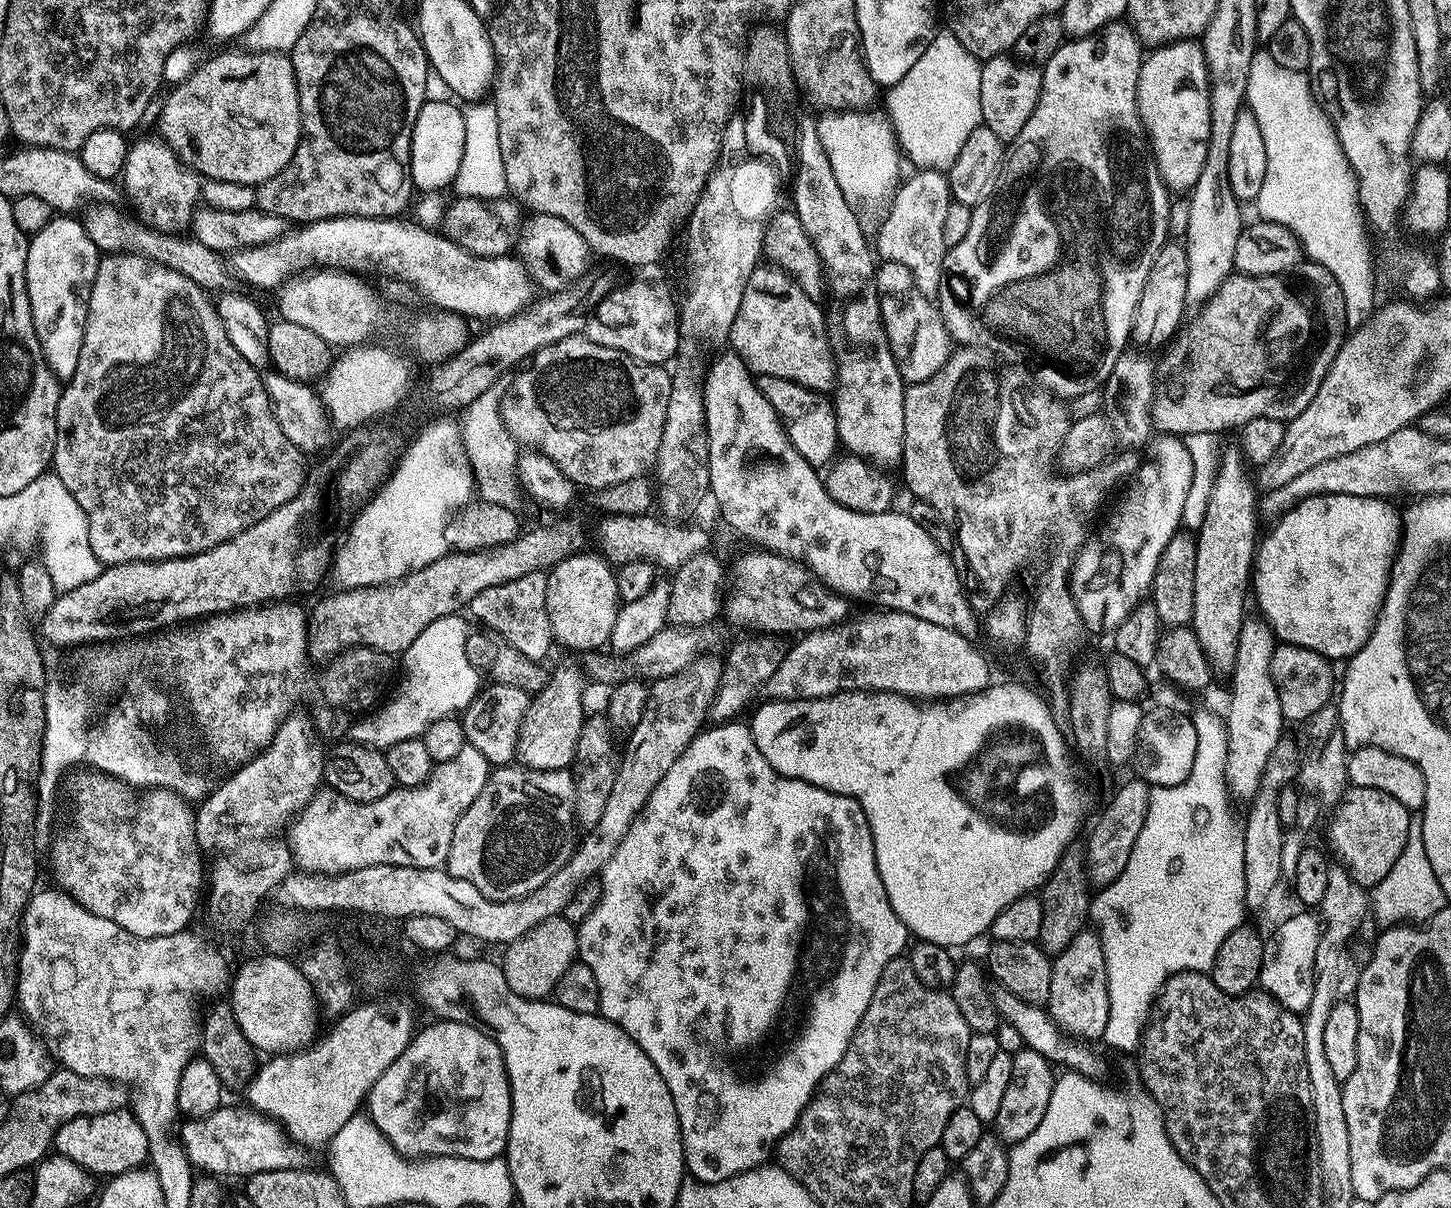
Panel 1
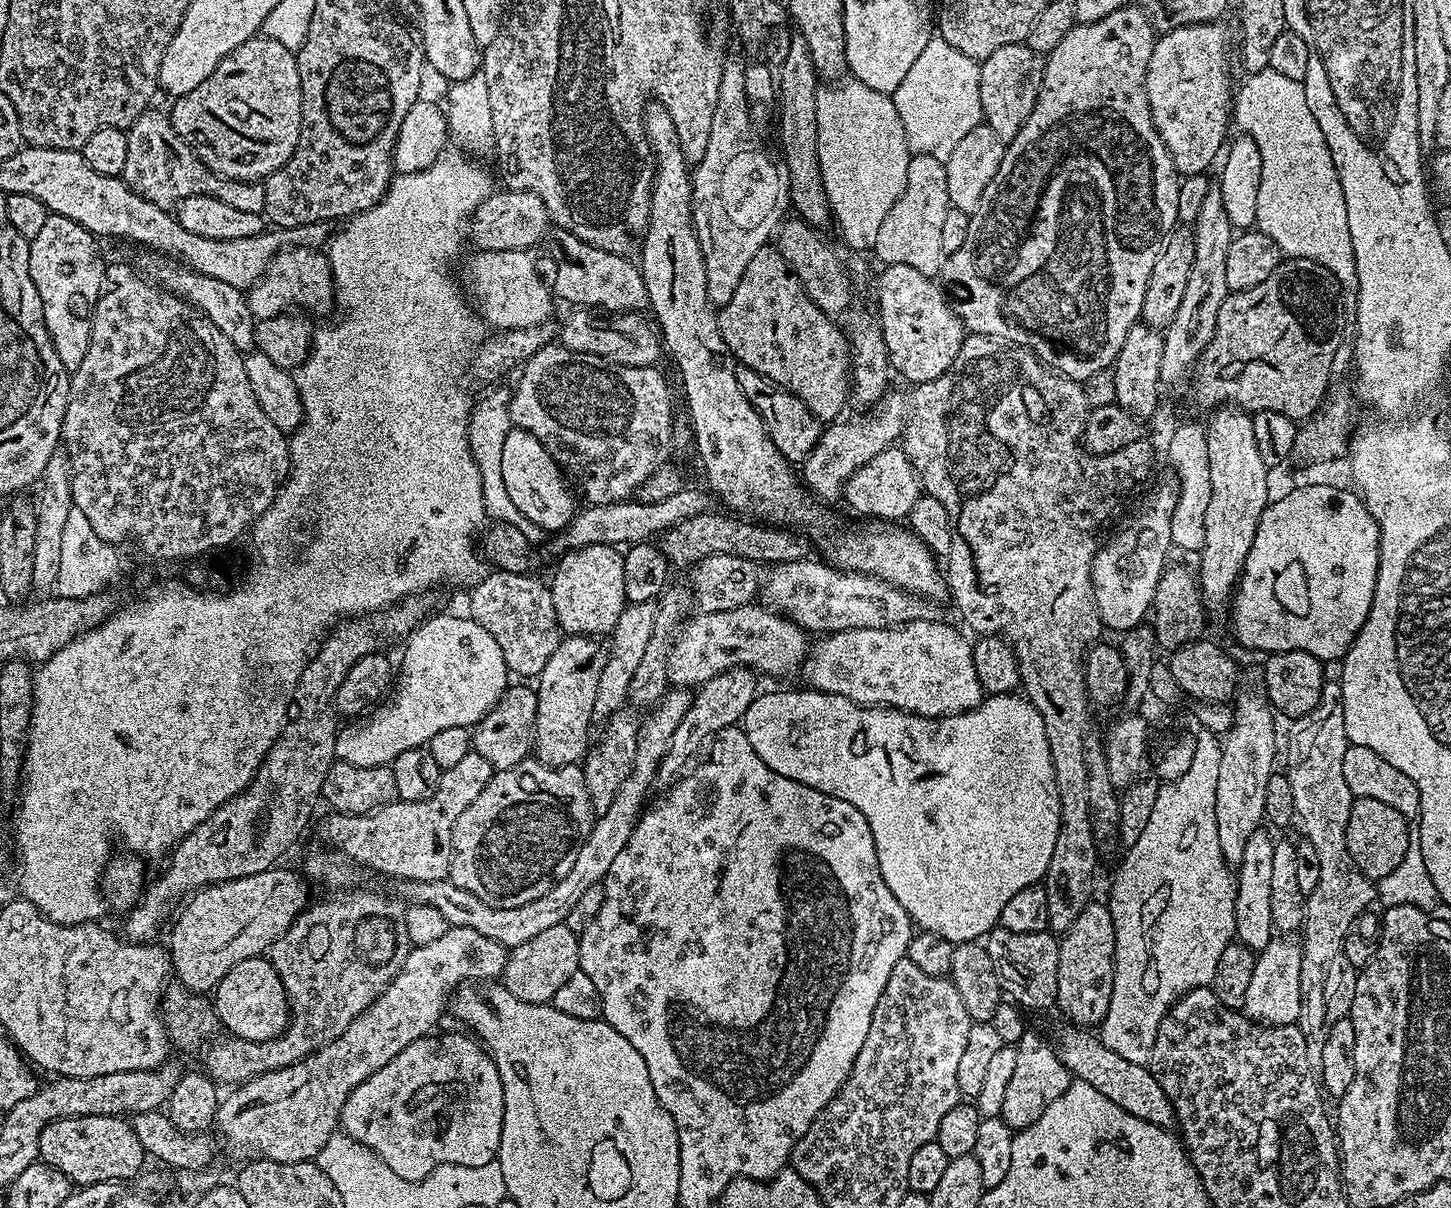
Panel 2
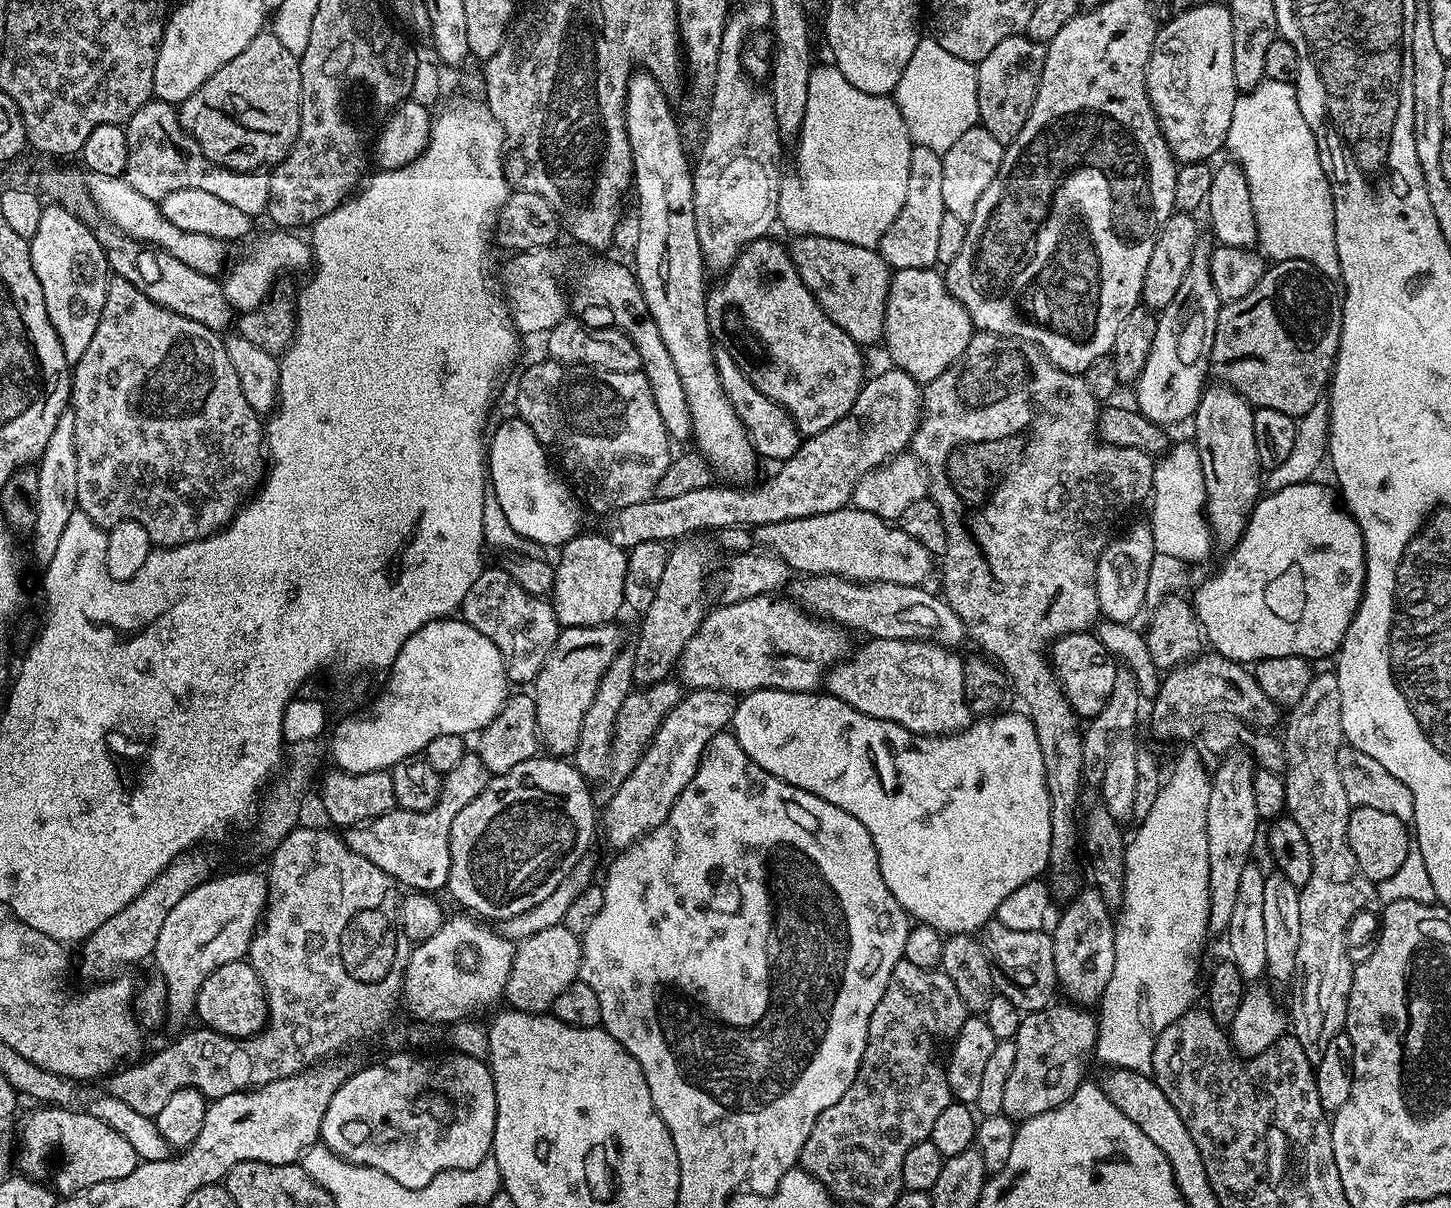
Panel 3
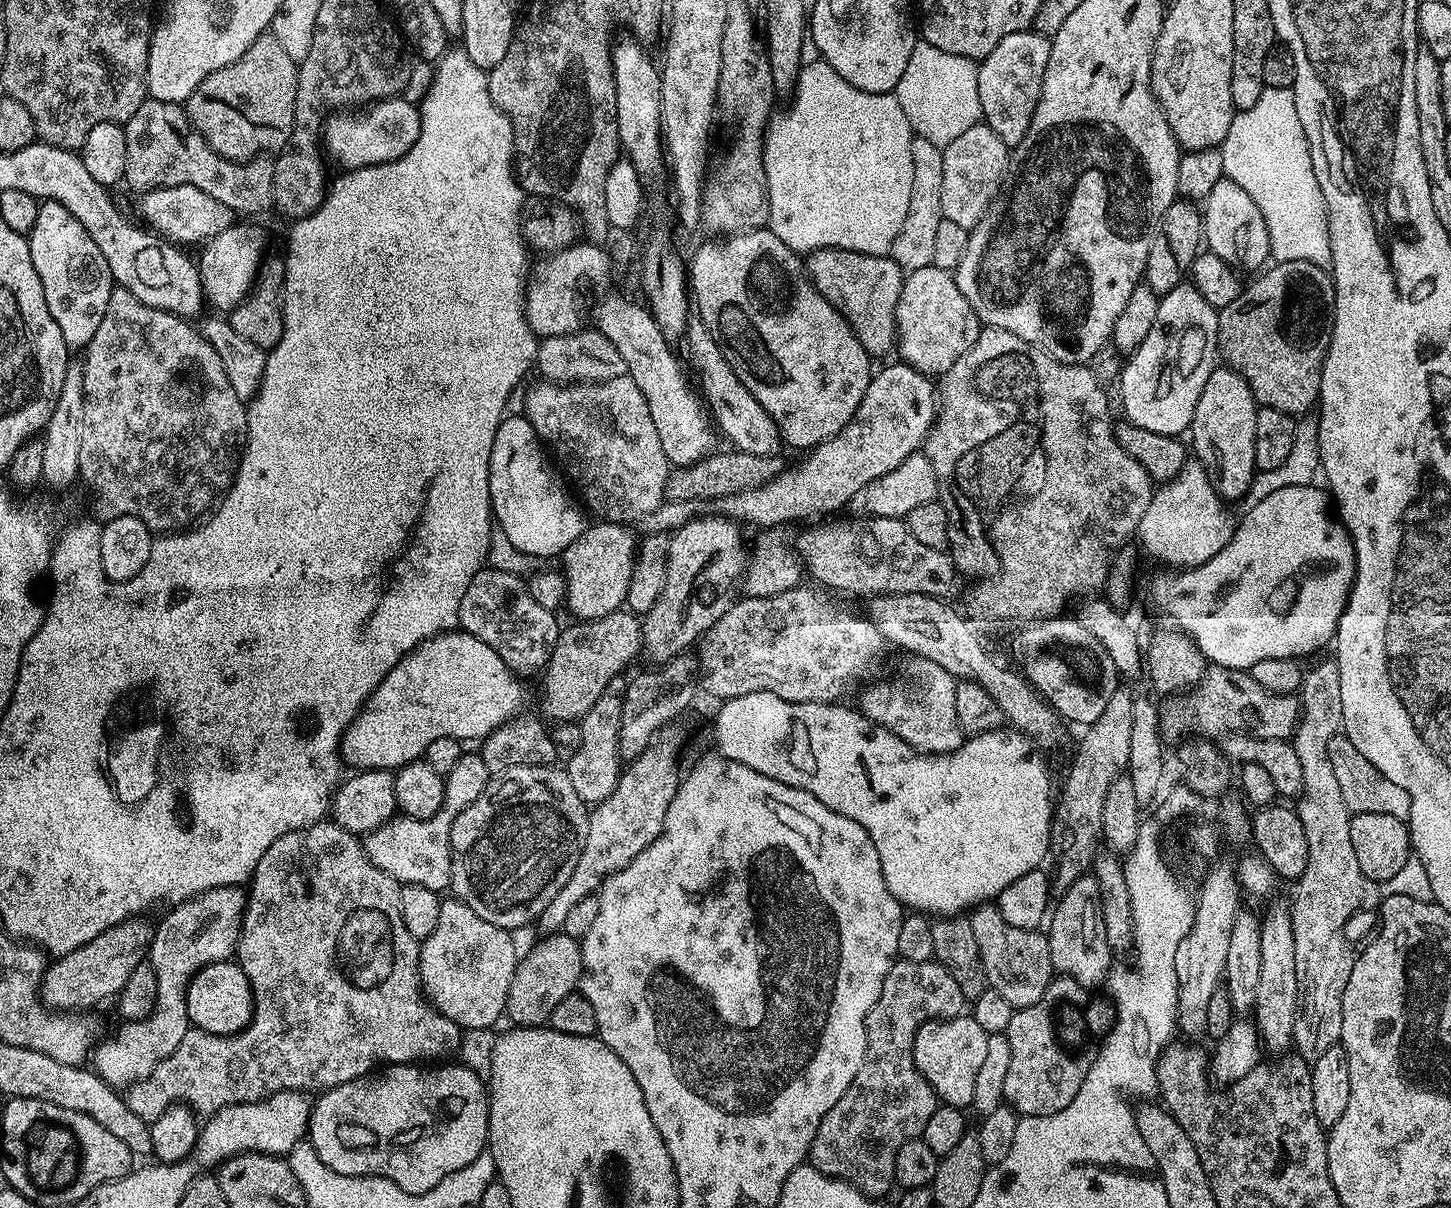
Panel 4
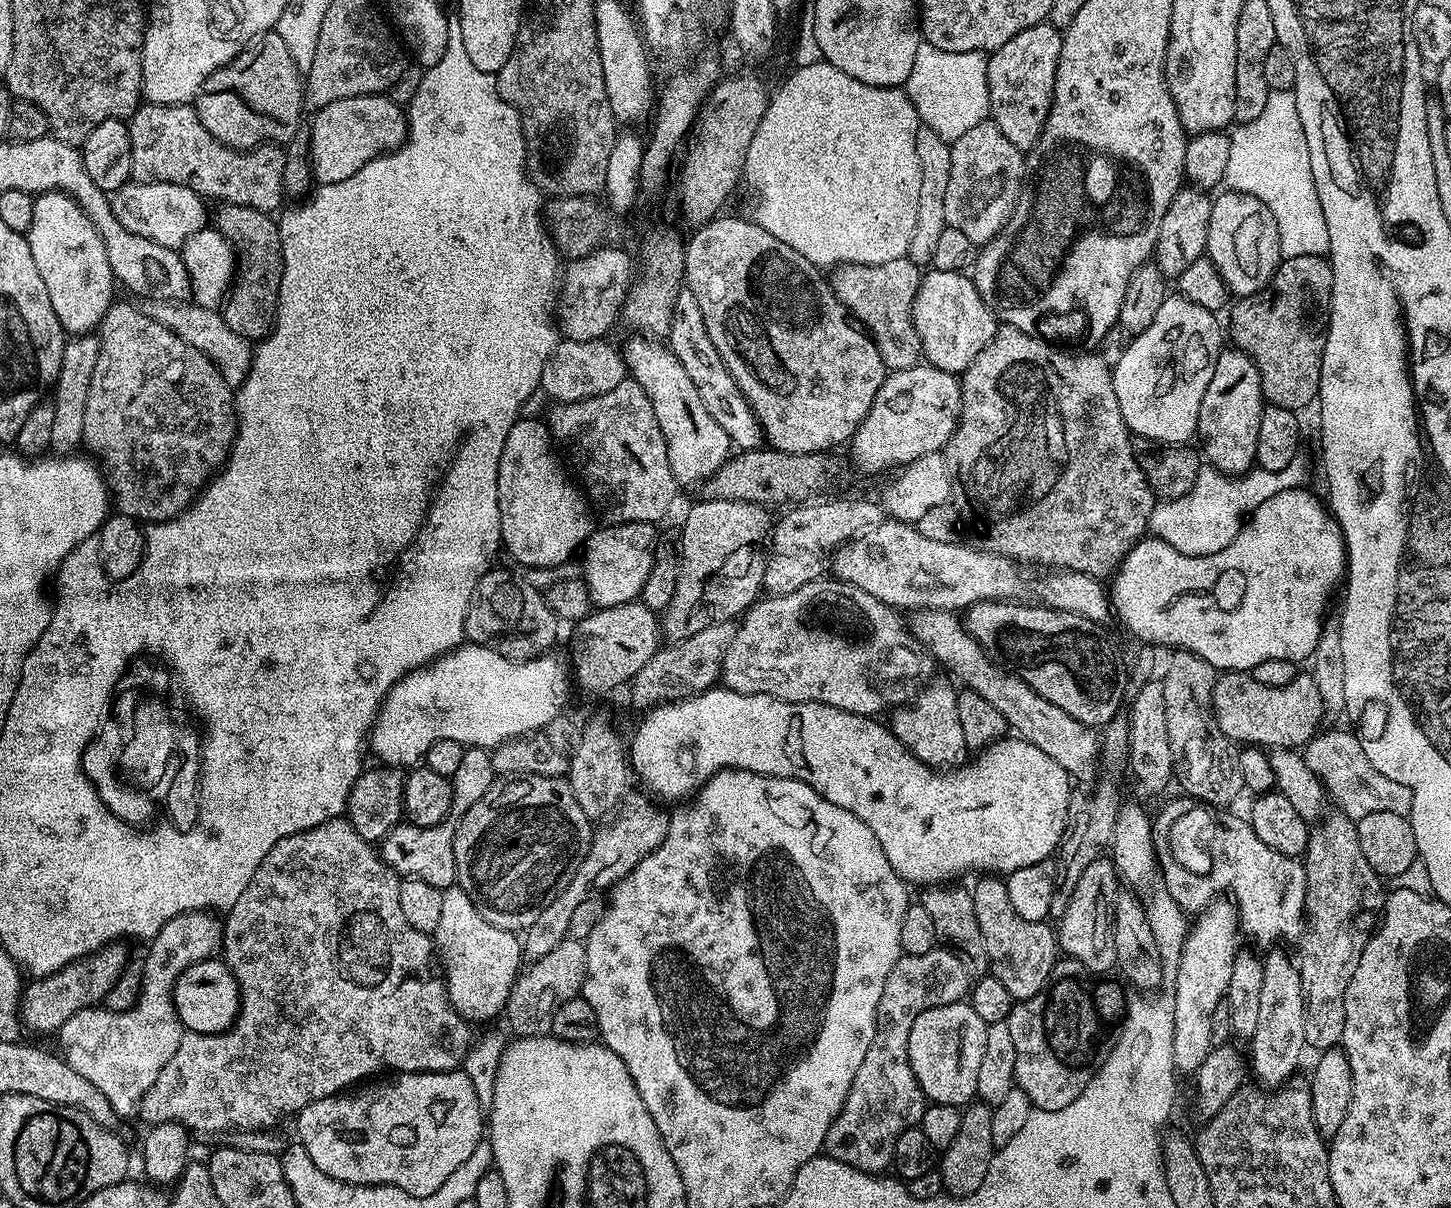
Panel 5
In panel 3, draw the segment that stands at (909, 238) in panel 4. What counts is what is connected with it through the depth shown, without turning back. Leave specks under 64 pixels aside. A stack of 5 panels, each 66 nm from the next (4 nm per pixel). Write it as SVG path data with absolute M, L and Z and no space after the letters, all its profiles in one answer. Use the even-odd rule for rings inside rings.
M921 144L915 145L910 154L910 182L906 185L906 202L902 202L898 218L894 218L890 230L886 230L886 234L880 240L880 257L893 270L933 267L938 261L938 233L944 214L941 153L926 150L926 146Z

